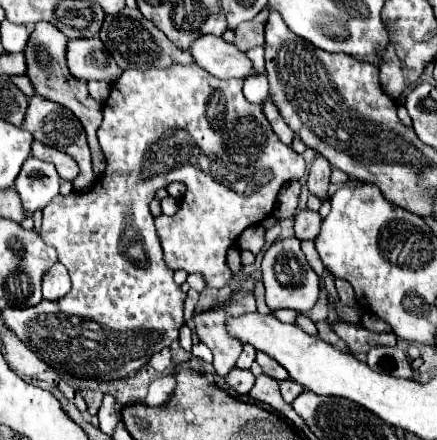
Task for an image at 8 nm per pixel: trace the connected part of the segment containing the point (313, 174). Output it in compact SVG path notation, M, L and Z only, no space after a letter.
M316 155L314 163L312 163L312 167L310 167L310 173L308 173L308 181L306 181L310 193L318 195L320 199L328 199L330 173L332 173L330 163L328 163L322 155Z

